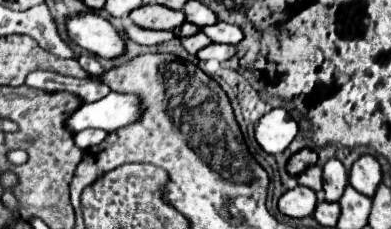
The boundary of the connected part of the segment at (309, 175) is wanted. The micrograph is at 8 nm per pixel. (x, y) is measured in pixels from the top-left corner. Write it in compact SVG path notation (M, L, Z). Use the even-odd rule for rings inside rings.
M312 167L312 169L306 169L304 173L300 173L300 177L296 177L298 185L306 185L306 187L312 187L316 193L322 189L322 169L320 167Z

